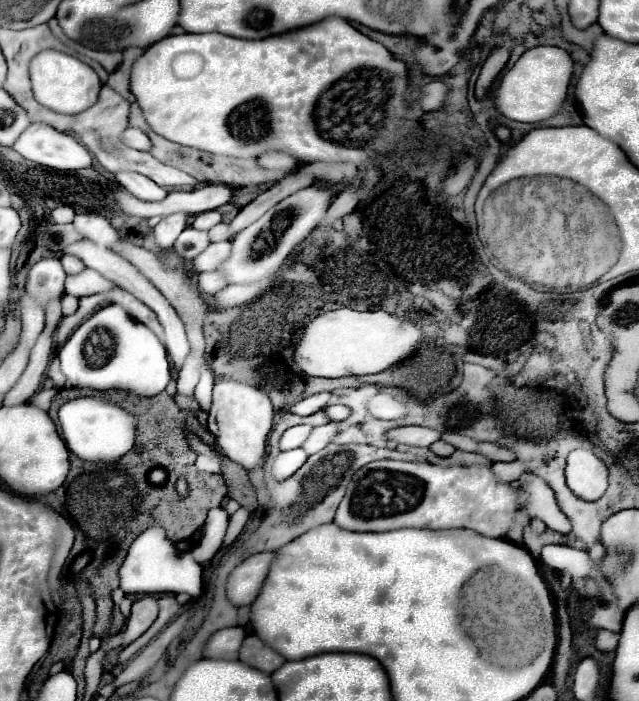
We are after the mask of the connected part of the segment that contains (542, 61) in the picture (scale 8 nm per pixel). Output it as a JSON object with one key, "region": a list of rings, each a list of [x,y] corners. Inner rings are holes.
{"region":[[[535,46],[523,52],[523,56],[513,64],[513,68],[501,78],[495,90],[495,108],[509,120],[517,122],[541,122],[551,118],[563,104],[565,92],[571,80],[573,60],[563,48],[555,46]]]}

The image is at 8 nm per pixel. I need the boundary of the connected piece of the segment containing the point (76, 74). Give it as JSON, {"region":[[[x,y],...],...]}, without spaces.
{"region":[[[43,50],[39,52],[31,64],[29,64],[29,76],[33,84],[35,100],[59,114],[79,114],[87,106],[95,104],[97,94],[101,90],[101,82],[97,72],[81,62],[79,58],[73,58],[59,50]]]}

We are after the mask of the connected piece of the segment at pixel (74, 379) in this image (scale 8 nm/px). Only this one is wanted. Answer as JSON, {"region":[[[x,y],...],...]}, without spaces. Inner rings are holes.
{"region":[[[109,304],[85,320],[61,346],[57,358],[61,360],[67,388],[125,390],[149,398],[161,394],[171,380],[165,346],[145,324],[133,320],[117,304]]]}

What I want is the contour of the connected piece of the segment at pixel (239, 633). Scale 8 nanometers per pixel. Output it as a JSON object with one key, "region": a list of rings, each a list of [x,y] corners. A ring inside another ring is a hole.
{"region":[[[223,628],[207,640],[203,646],[203,658],[215,658],[215,660],[237,660],[239,648],[245,640],[243,628]]]}

